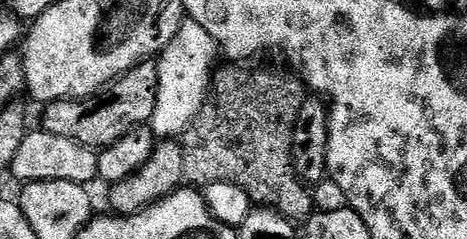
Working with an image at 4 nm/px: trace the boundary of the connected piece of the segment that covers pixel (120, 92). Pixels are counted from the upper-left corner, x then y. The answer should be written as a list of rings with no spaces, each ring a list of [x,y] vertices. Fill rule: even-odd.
[[[156,62],[136,63],[125,75],[120,75],[88,99],[60,99],[44,104],[40,126],[47,133],[55,133],[55,137],[71,137],[71,141],[79,141],[84,147],[104,149],[115,145],[115,141],[131,133],[131,129],[146,126],[152,120],[158,89]]]

